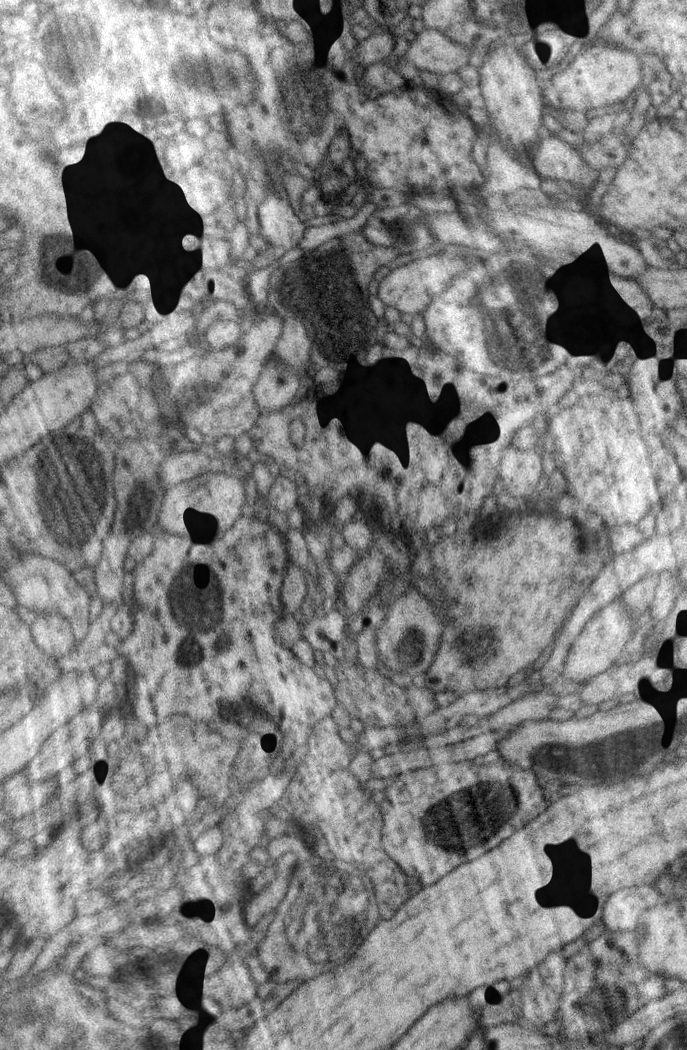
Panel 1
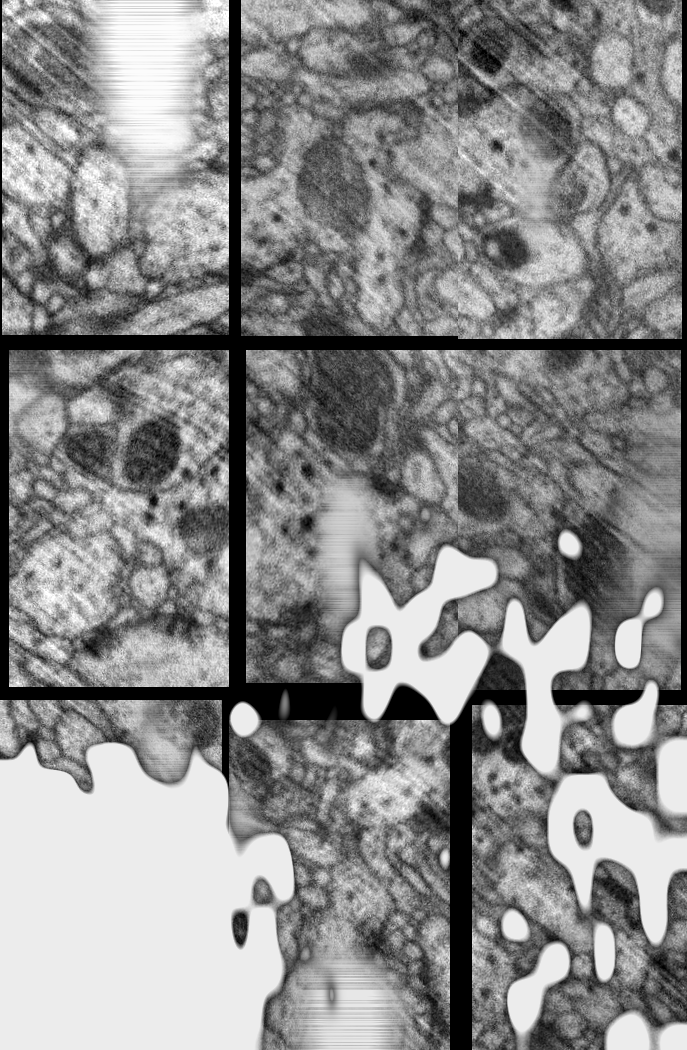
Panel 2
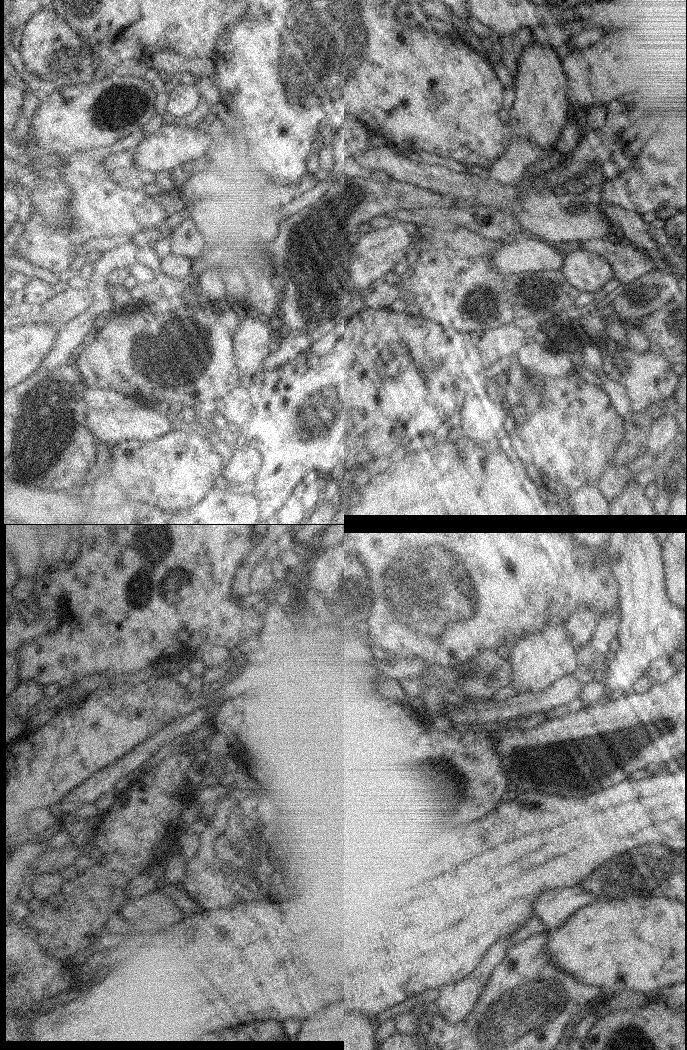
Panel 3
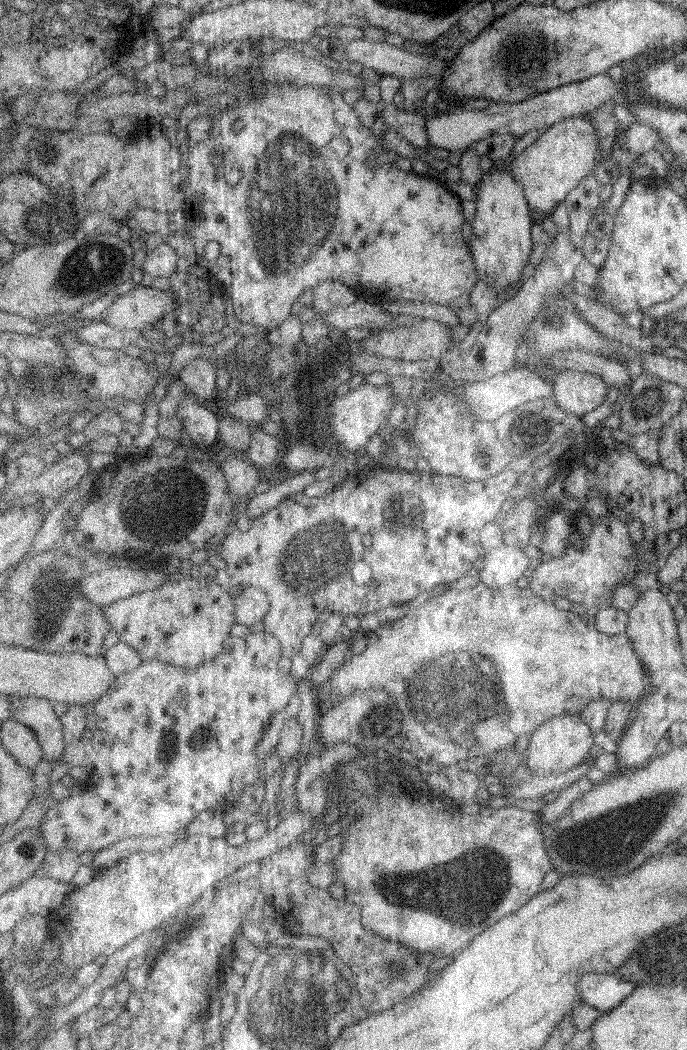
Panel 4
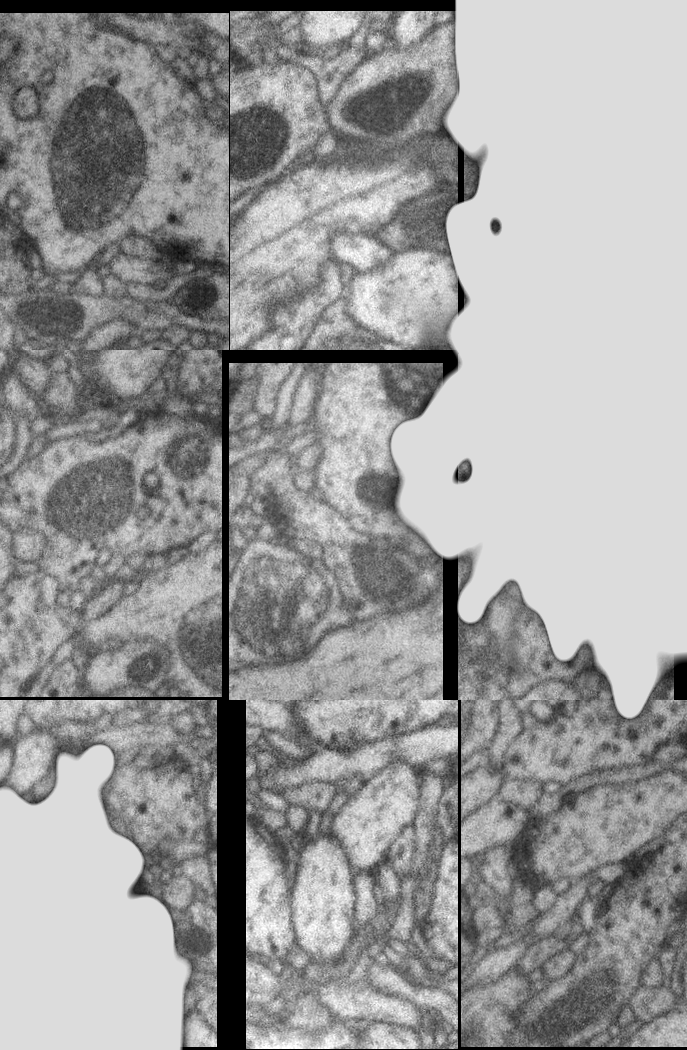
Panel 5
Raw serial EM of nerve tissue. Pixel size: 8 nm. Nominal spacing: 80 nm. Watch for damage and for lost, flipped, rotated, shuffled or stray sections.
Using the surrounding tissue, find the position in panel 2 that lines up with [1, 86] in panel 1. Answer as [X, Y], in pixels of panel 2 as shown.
[622, 166]

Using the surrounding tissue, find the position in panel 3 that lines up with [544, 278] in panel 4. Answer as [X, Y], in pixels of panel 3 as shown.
[572, 170]

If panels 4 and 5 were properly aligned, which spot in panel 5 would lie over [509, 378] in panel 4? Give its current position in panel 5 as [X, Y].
[323, 1027]

